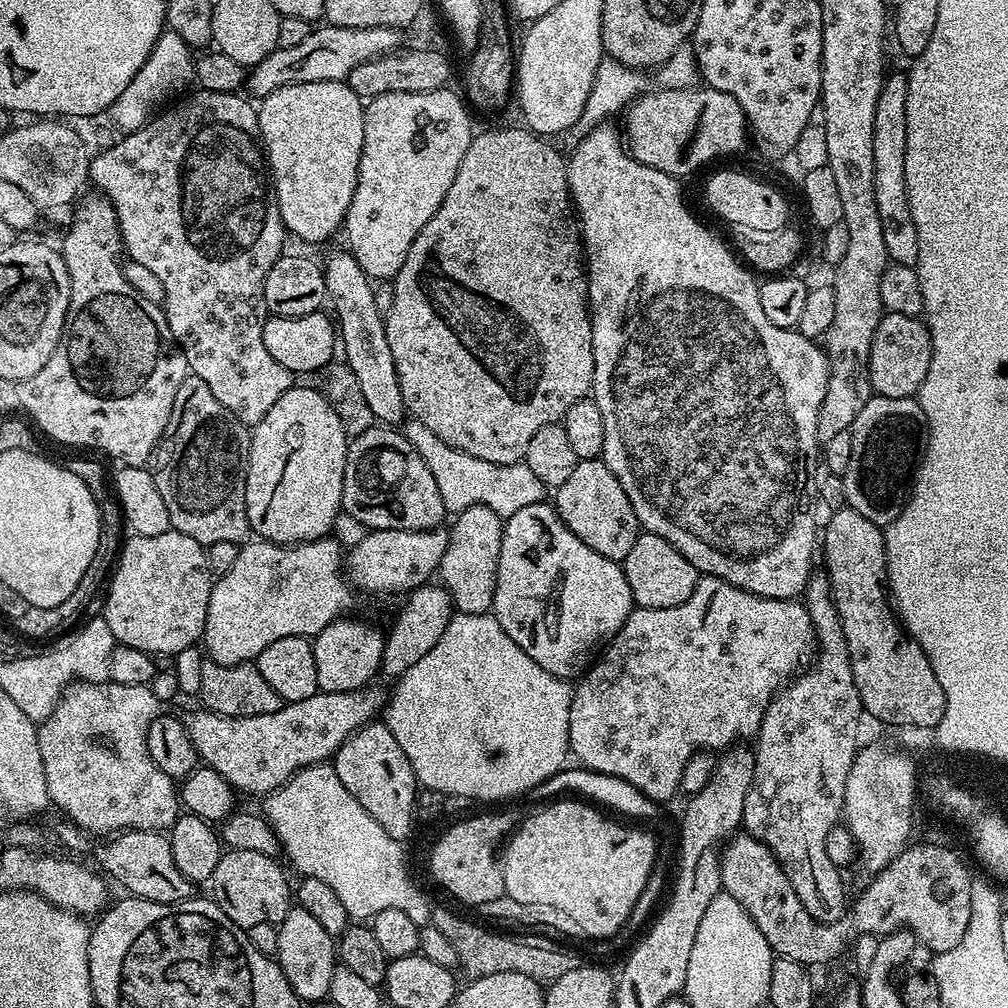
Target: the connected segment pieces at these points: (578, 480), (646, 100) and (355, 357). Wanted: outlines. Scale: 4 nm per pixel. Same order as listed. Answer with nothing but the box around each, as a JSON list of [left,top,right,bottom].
[[554,459,642,562],[622,86,749,178],[322,250,406,426]]

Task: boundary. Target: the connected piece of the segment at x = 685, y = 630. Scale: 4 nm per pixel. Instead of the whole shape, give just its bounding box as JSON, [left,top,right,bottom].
[568,575,817,802]

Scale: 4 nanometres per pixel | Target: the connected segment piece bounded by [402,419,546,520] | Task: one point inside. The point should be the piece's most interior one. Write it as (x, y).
(462, 480)

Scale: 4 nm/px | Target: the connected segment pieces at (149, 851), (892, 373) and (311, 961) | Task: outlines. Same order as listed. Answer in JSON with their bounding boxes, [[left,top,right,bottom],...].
[[96,828,194,904],[868,311,932,398],[274,906,338,1002]]

